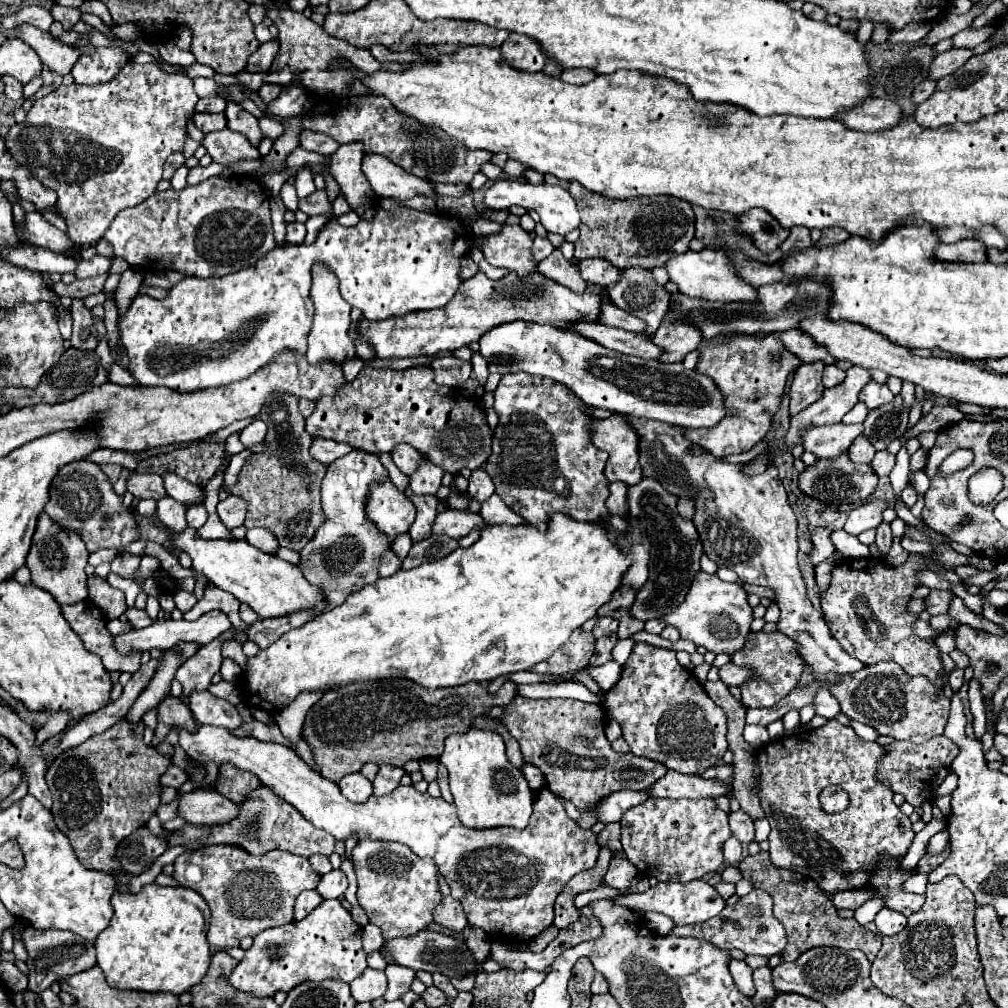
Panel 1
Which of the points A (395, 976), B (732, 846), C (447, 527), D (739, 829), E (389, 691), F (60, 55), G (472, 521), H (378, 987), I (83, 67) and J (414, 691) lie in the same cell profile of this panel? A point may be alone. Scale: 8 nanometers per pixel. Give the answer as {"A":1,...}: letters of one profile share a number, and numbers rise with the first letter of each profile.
{"A":1,"B":2,"C":3,"D":4,"E":5,"F":6,"G":3,"H":7,"I":8,"J":5}

